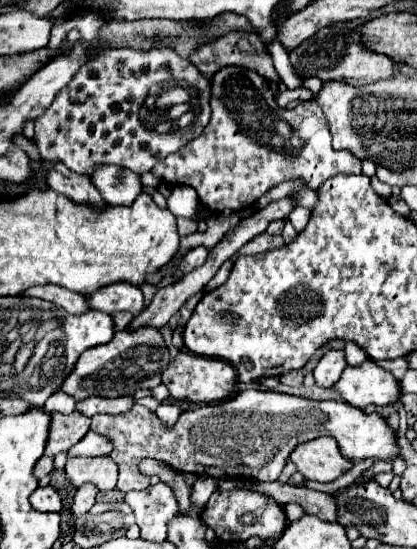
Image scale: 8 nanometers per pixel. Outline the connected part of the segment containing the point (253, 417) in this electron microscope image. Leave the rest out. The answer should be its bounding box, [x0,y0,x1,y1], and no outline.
[91,390,399,492]

